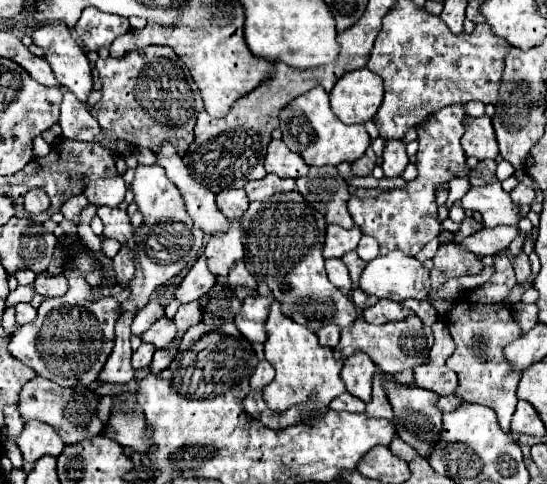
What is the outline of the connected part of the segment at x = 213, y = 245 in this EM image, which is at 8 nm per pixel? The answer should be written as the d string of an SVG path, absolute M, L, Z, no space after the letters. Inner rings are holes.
M239 220L231 224L229 232L221 236L211 236L207 242L207 254L203 250L203 256L207 260L207 266L211 274L217 278L217 282L223 282L227 278L227 272L235 260L243 258L243 244L241 244L243 232Z

